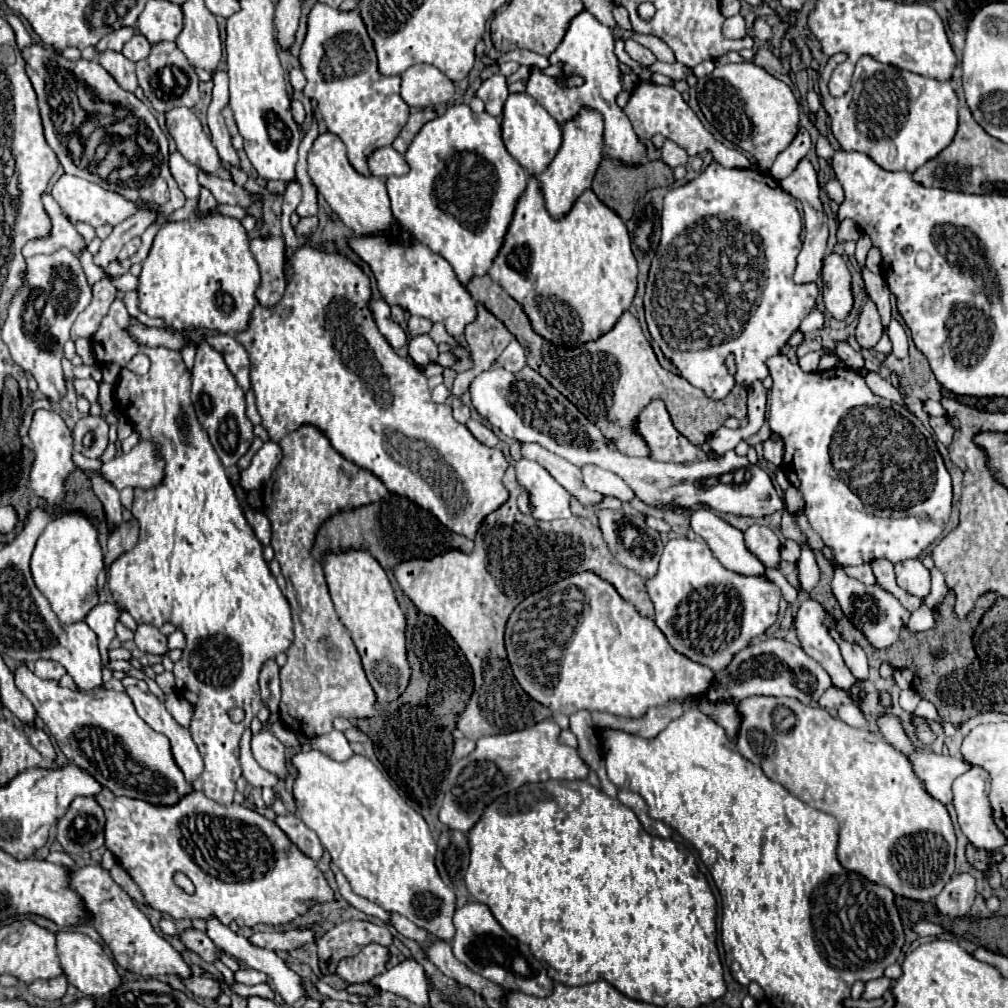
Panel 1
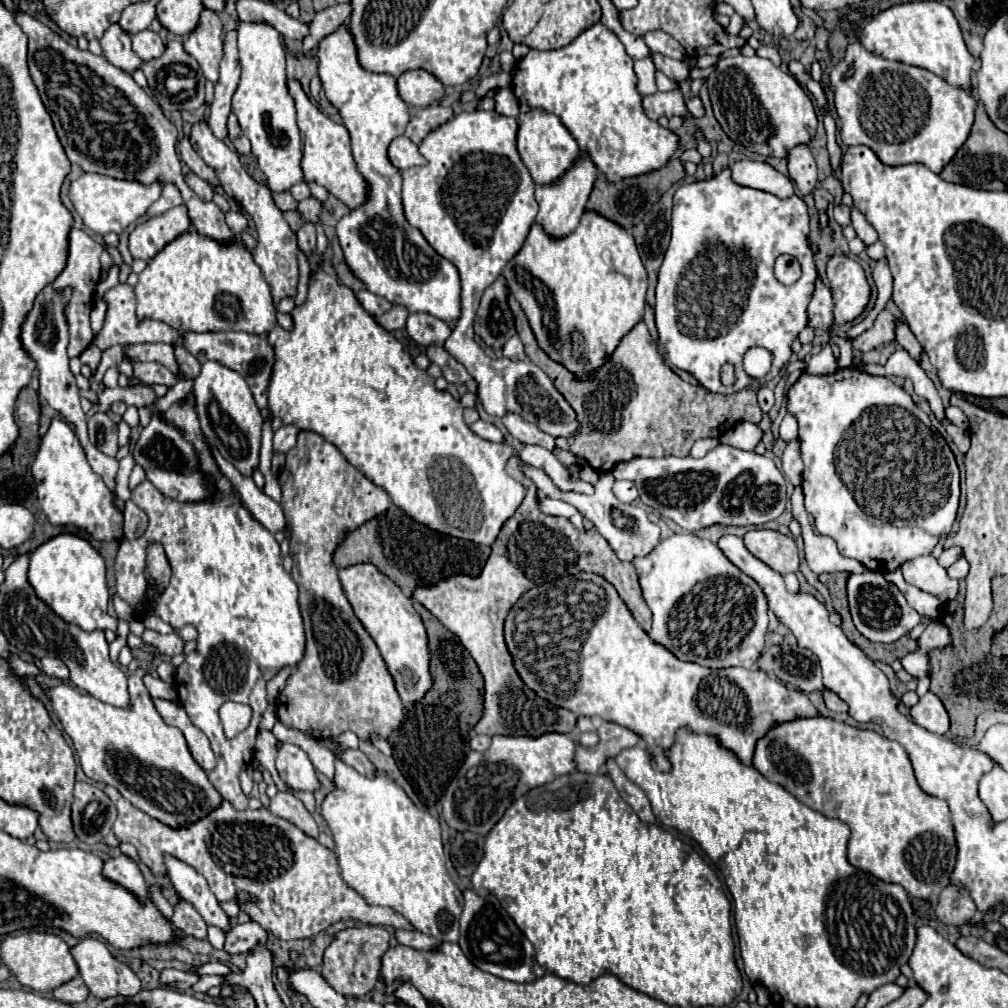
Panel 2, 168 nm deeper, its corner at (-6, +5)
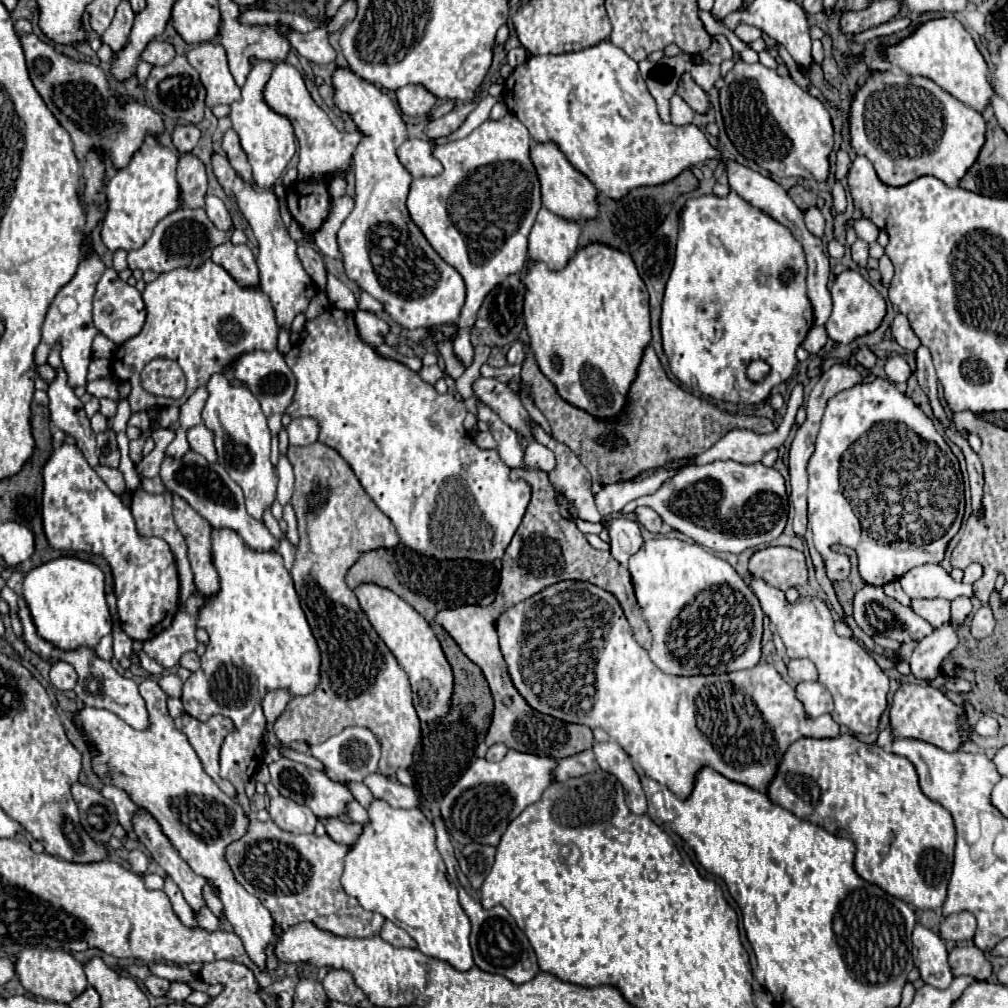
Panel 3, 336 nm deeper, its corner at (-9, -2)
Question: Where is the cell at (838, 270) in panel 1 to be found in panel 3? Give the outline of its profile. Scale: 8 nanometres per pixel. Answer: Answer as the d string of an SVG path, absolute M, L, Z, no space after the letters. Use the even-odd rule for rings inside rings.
M845 270L835 278L831 286L831 298L833 298L833 312L825 324L825 330L835 344L851 344L859 336L871 334L881 326L887 314L887 304L883 296L855 270Z

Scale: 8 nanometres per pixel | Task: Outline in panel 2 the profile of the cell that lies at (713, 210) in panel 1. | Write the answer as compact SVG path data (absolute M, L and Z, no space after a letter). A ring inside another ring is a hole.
M724 167L712 179L678 187L672 209L672 239L658 273L654 305L660 343L668 351L670 363L692 373L700 385L712 393L736 393L772 381L788 363L792 341L808 325L806 307L818 277L814 255L808 245L809 231L808 209L802 197L792 195L780 199L760 189L742 187L732 181L730 167ZM784 253L796 257L802 265L802 277L794 285L782 285L774 277L774 261ZM750 347L764 347L774 355L772 369L762 379L750 377L742 367L742 357ZM728 361L736 367L736 383L732 387L724 387L720 381L720 367Z

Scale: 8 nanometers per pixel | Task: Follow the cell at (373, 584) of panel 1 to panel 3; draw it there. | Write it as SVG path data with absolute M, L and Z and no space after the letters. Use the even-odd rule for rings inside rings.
M361 584L355 588L355 594L371 626L383 638L387 648L395 654L401 668L409 674L411 688L413 688L413 702L415 702L419 720L433 722L437 718L443 718L451 708L453 672L429 622L421 614L417 614L405 600L401 600L397 594L393 594L387 588L381 588L375 584Z

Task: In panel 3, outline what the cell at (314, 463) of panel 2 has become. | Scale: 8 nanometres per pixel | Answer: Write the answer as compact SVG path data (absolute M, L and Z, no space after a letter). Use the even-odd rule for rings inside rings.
M315 442L303 448L289 446L287 456L295 470L291 506L295 508L299 530L291 576L321 650L321 684L305 698L291 698L285 712L275 722L275 736L283 744L305 742L313 746L339 734L347 726L365 726L373 730L381 742L379 774L395 778L399 768L409 770L413 764L413 752L421 740L421 724L413 708L407 672L369 624L357 596L345 584L345 574L363 552L395 548L399 536L391 520L373 504L339 452Z

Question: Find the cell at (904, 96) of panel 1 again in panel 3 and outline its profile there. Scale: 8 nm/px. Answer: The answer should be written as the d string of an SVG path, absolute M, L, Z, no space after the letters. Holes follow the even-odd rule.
M873 72L867 82L859 88L855 100L851 102L849 112L849 132L851 144L859 156L867 156L879 180L887 186L903 186L921 176L935 176L947 186L959 186L959 180L967 174L971 164L975 164L983 144L985 144L985 120L983 116L953 98L941 86L925 76L915 76L915 84L909 82L909 76L903 72Z

